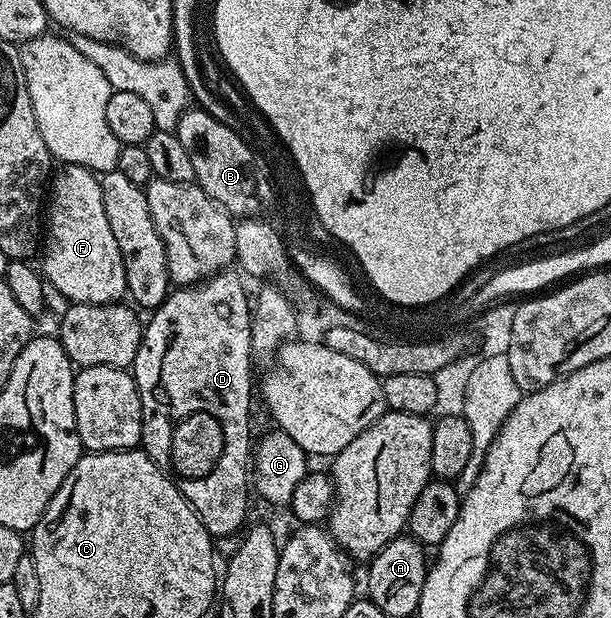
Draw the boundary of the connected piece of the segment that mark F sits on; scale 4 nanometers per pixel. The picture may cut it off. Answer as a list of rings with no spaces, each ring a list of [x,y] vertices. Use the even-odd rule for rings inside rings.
[[[66,164],[54,171],[45,198],[45,237],[41,242],[41,258],[42,254],[42,277],[49,283],[50,289],[52,286],[57,293],[64,294],[68,303],[109,304],[124,301],[127,294],[125,260],[121,260],[121,248],[117,248],[113,228],[109,228],[109,219],[105,216],[105,200],[101,200],[101,184],[96,171]]]

